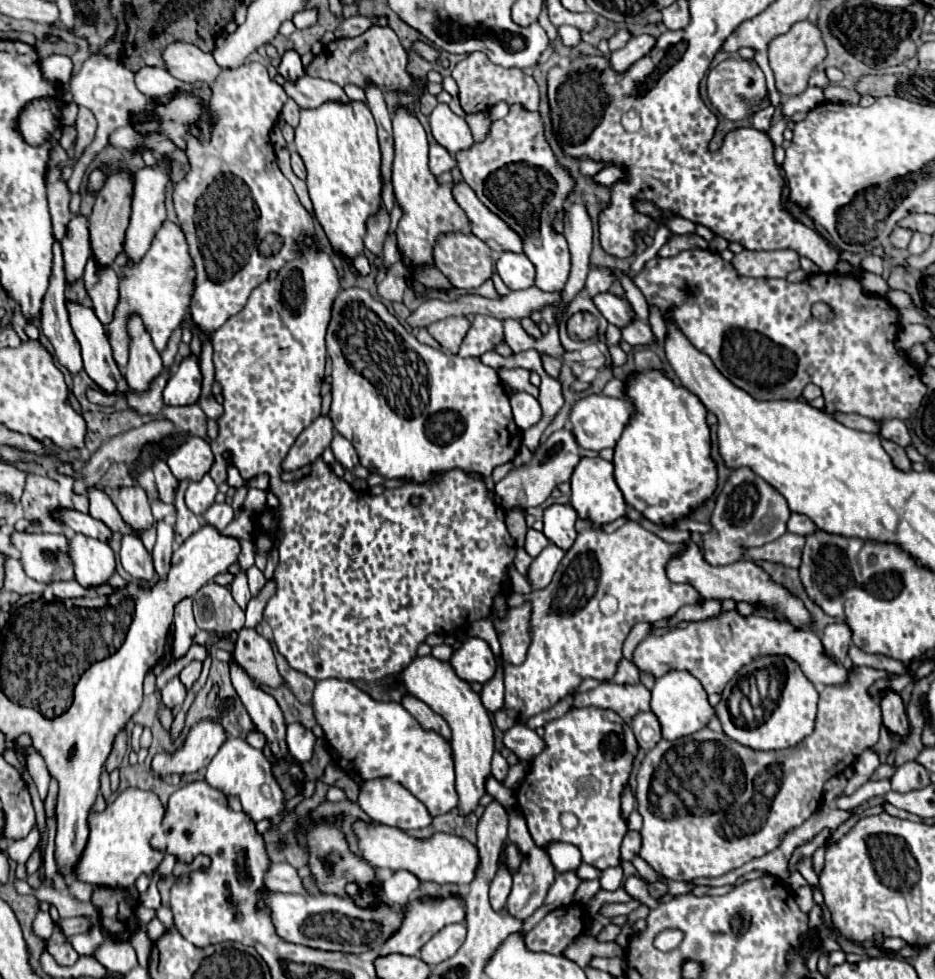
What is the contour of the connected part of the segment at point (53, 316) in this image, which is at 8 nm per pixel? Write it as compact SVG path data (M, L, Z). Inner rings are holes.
M55 242L53 246L53 274L49 290L43 298L41 332L53 344L59 364L65 366L71 372L71 376L77 376L83 370L83 360L81 360L79 342L69 324L69 310L65 306L65 274L63 274L63 256L59 242Z

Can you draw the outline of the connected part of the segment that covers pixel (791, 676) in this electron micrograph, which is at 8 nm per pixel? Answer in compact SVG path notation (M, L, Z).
M767 656L769 658L769 670L771 670L771 680L775 682L775 690L779 690L779 702L775 704L775 710L771 712L769 720L765 720L765 724L757 726L757 728L743 728L737 726L732 720L732 716L728 710L727 701L736 686L738 678L732 679L723 690L720 702L716 705L716 716L723 724L723 732L737 740L743 746L749 746L753 750L783 750L789 746L799 744L805 736L809 736L813 732L813 724L815 724L815 714L817 714L817 690L815 686L807 680L807 676L801 672L799 664L787 656Z

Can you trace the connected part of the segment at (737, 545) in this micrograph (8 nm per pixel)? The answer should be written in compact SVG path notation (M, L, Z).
M735 468L717 498L711 516L713 532L703 536L705 560L711 566L723 566L741 560L745 548L763 546L785 534L789 516L791 510L787 506L787 500L771 484L763 482L763 478L759 478L751 468Z

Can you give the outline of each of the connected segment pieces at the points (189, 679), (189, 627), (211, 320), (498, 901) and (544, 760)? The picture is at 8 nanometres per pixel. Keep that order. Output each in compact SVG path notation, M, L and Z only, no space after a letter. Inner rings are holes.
M191 662L191 664L187 664L181 672L179 672L179 680L181 680L181 684L185 686L185 688L191 688L193 684L195 684L195 680L199 678L199 674L201 674L201 662Z
M183 598L179 604L175 604L175 640L173 640L173 656L179 658L183 656L189 646L191 646L191 638L195 636L197 624L193 620L193 612L191 612L191 598Z
M249 62L237 70L221 70L217 84L211 90L213 94L207 104L207 112L211 118L211 138L207 142L201 142L195 136L187 138L185 152L191 162L191 172L173 188L175 210L187 238L189 254L193 258L197 274L195 292L191 298L191 318L207 336L213 336L213 332L219 330L233 314L239 314L245 308L251 292L259 284L263 284L271 272L277 272L291 258L295 258L295 254L299 252L299 248L295 246L295 238L299 234L311 236L315 232L313 220L301 206L293 184L281 174L269 140L269 132L289 98L285 90L275 84L269 78L265 66L257 62ZM267 234L277 234L283 238L281 250L271 258L261 256L259 252L259 244Z
M499 868L495 878L491 880L489 884L489 902L491 902L491 908L495 912L501 912L505 908L505 902L511 894L511 872Z
M571 708L563 718L545 724L543 740L547 748L543 750L543 754L539 754L539 758L533 758L525 780L515 792L517 808L527 820L533 842L537 846L545 846L553 840L575 844L581 850L583 862L601 871L619 865L621 840L627 834L627 822L621 818L619 794L629 780L631 764L639 750L631 726L627 726L613 710ZM563 812L573 812L579 818L579 826L565 830L559 822L559 816Z

